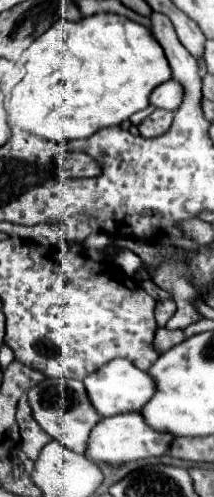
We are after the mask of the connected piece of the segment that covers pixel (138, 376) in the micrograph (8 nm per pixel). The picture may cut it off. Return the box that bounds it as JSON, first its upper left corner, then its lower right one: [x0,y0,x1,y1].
[83,358,155,418]

